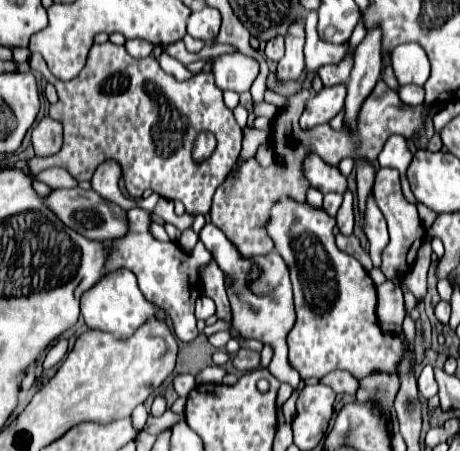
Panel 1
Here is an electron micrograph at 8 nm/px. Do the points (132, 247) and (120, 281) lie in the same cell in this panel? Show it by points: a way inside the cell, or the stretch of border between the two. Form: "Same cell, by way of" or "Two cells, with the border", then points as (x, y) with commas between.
Two cells, with the border (103, 275), (108, 275), (121, 269), (133, 272), (146, 300), (163, 308), (166, 311), (168, 321)

